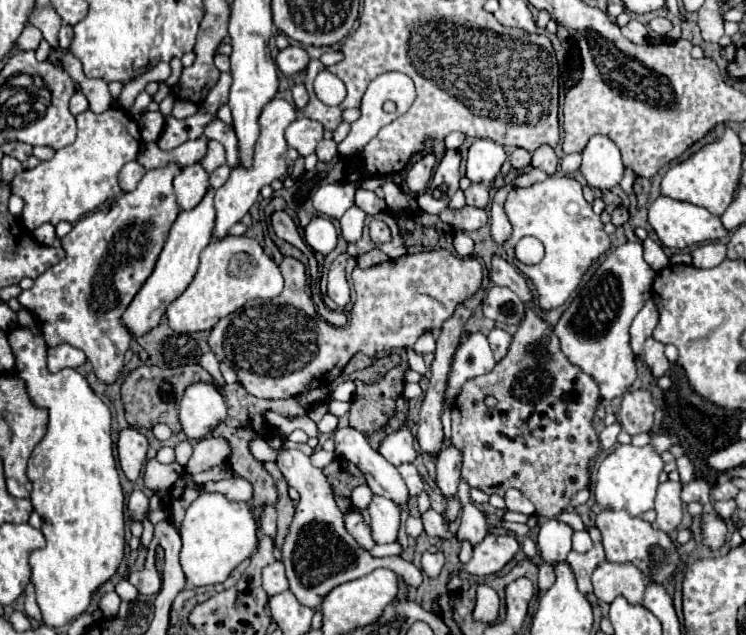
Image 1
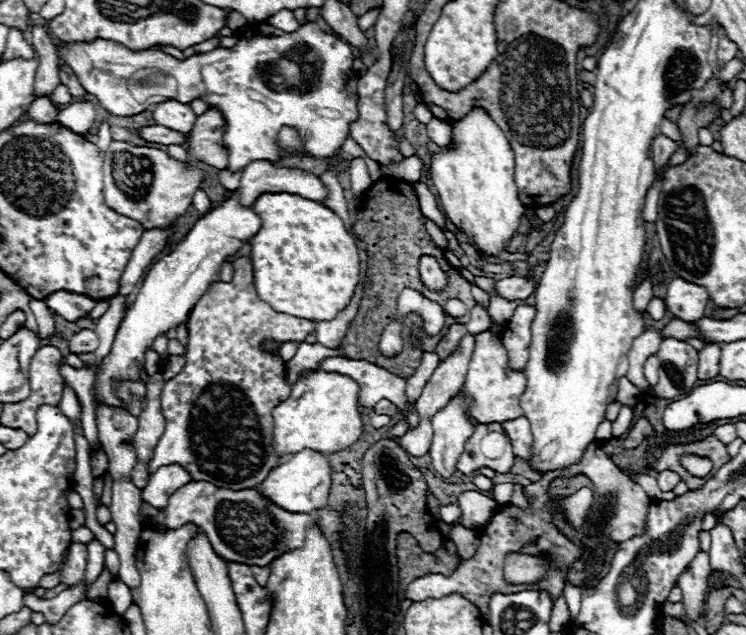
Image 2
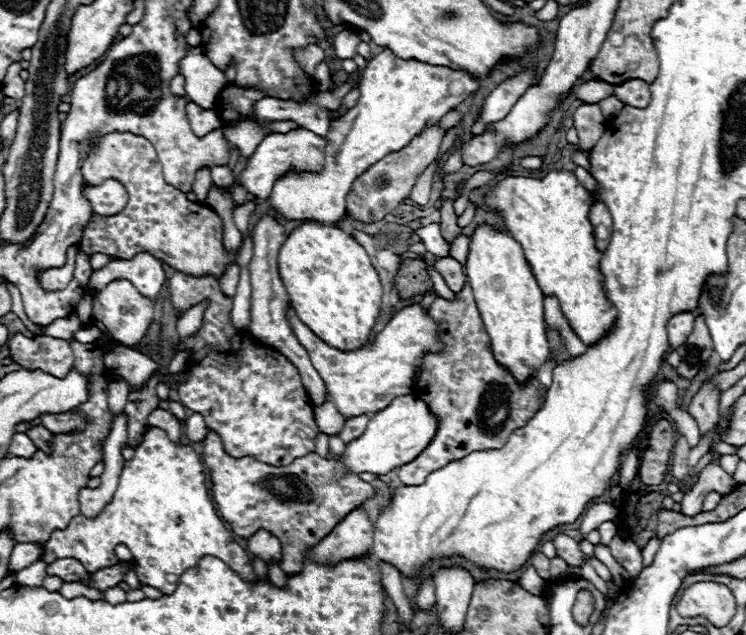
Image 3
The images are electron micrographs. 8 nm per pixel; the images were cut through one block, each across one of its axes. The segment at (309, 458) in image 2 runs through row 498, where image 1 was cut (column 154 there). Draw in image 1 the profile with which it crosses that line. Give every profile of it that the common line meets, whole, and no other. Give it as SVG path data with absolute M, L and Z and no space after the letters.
M208 188L206 196L202 198L202 202L188 210L188 212L180 212L176 222L170 228L168 240L164 244L164 250L156 262L156 268L152 272L152 276L146 280L146 284L142 286L142 290L136 294L136 298L132 300L132 304L128 306L128 310L122 316L122 322L128 326L128 330L136 336L142 336L146 332L150 332L152 328L158 326L162 314L166 312L166 306L170 302L174 302L190 284L190 280L194 278L198 264L200 264L200 252L210 244L212 240L212 232L214 232L214 220L216 220L216 212L214 212L214 188Z

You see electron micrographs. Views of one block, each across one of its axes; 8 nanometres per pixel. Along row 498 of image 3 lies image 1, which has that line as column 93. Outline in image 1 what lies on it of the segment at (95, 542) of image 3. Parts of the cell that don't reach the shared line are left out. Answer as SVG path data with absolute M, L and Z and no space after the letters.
M108 108L102 114L86 110L76 116L78 138L74 144L56 152L48 162L40 162L34 170L22 170L12 180L12 194L24 200L22 220L28 230L50 222L70 222L74 224L84 214L102 206L108 198L122 192L118 186L118 172L130 160L136 160L142 138L134 118L122 108Z

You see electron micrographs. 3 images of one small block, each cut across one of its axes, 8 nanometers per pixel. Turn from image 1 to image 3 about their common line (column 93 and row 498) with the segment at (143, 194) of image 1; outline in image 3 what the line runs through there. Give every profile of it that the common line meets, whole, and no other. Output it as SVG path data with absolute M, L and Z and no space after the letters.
M208 430L208 434L206 434L202 462L210 474L210 482L212 482L210 494L212 494L212 500L216 504L220 516L230 524L232 532L242 538L250 538L258 528L270 530L282 542L282 570L286 574L298 572L302 568L304 550L320 544L320 540L324 536L328 536L328 532L332 532L332 528L352 508L360 506L366 498L374 496L374 488L368 482L364 482L358 476L354 476L352 472L348 472L348 468L344 468L344 464L336 462L334 458L322 458L316 452L310 452L302 458L296 458L290 466L270 466L270 464L258 462L250 456L232 458L230 454L224 452L222 438L214 430Z

